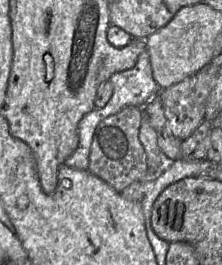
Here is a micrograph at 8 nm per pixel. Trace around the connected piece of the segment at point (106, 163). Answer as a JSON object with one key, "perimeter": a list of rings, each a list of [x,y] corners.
{"perimeter":[[[126,106],[99,122],[93,134],[88,171],[110,185],[119,194],[130,184],[141,182],[147,174],[147,159],[139,141],[142,108]]]}

